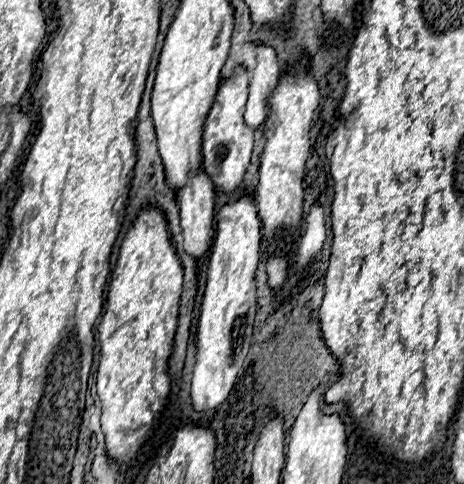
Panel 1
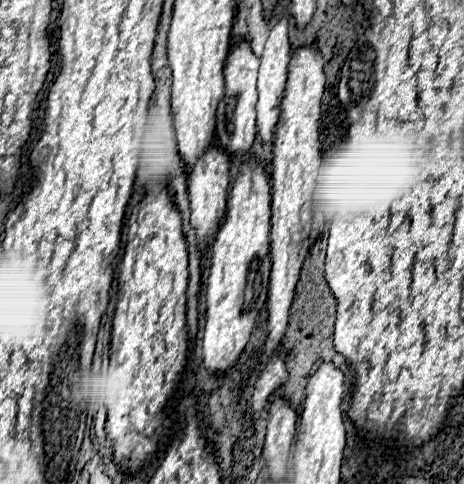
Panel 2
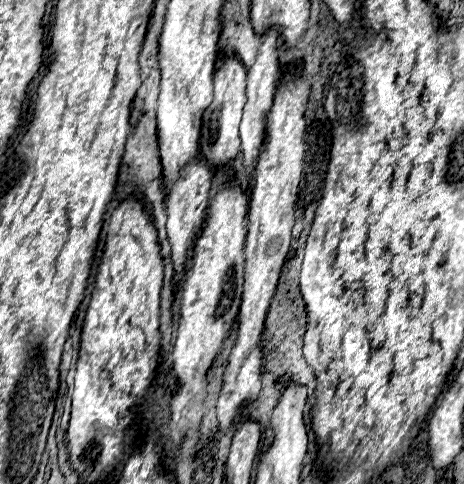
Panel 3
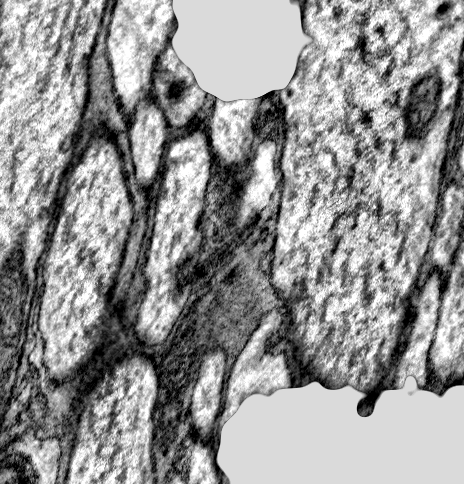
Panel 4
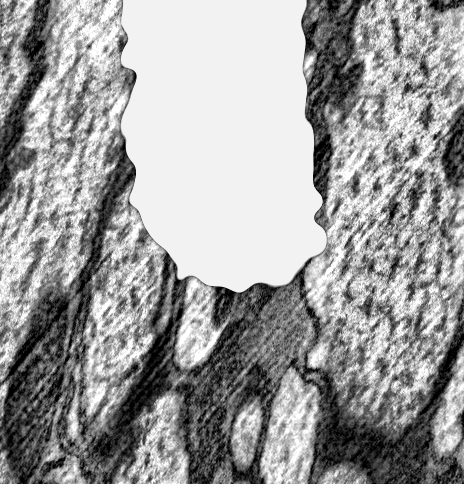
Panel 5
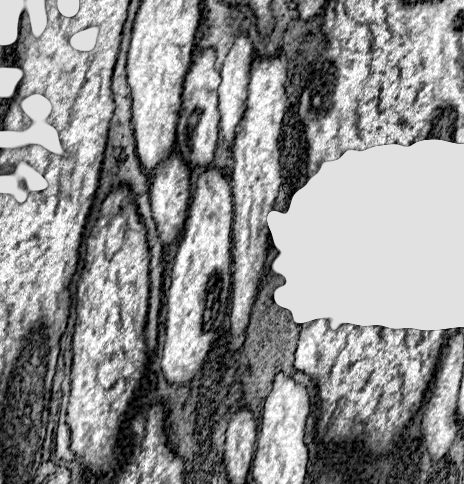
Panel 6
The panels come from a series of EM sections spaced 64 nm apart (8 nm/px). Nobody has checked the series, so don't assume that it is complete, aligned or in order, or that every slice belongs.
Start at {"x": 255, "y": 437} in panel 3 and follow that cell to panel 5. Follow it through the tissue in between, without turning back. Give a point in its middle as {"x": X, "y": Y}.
{"x": 247, "y": 426}

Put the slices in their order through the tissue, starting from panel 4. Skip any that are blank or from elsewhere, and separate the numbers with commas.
4, 1, 5, 6, 2, 3

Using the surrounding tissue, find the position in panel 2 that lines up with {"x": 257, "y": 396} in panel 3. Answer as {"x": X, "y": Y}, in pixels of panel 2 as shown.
{"x": 291, "y": 384}

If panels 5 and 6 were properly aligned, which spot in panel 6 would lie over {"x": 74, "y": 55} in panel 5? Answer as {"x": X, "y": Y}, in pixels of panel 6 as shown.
{"x": 45, "y": 71}

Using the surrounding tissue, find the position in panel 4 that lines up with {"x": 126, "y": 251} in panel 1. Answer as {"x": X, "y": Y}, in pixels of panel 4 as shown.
{"x": 78, "y": 183}

